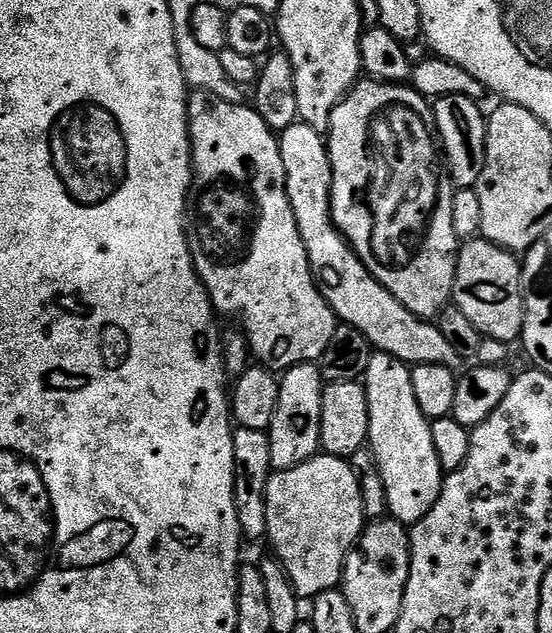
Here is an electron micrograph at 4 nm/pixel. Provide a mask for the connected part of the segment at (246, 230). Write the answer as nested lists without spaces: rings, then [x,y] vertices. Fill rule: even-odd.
[[[196,90],[187,100],[187,131],[191,137],[191,192],[187,203],[189,221],[186,223],[187,243],[191,249],[191,259],[195,265],[195,271],[199,282],[207,290],[207,295],[216,315],[227,318],[239,318],[238,325],[246,334],[250,346],[250,353],[258,365],[267,367],[272,372],[282,372],[291,366],[299,366],[303,362],[312,364],[322,359],[325,348],[329,348],[329,340],[333,340],[333,332],[337,325],[335,313],[331,306],[323,298],[315,284],[315,277],[311,274],[311,265],[305,252],[305,244],[301,240],[301,232],[297,228],[297,220],[293,216],[293,208],[289,204],[287,195],[287,177],[285,176],[285,164],[281,160],[279,151],[279,139],[274,130],[267,126],[265,120],[250,105],[225,102],[215,95]]]

